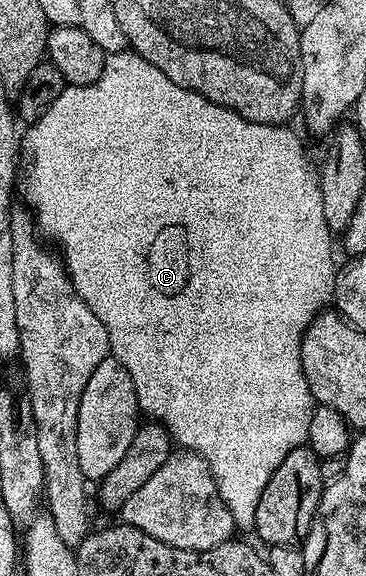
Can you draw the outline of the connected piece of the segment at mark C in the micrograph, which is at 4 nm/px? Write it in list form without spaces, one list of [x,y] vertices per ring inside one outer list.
[[[131,50],[111,53],[104,61],[104,69],[98,82],[94,82],[90,86],[74,86],[73,84],[65,86],[62,94],[58,94],[58,98],[54,98],[52,105],[36,120],[31,121],[27,128],[28,133],[23,133],[22,136],[22,186],[24,182],[24,196],[28,199],[29,204],[27,207],[34,213],[37,229],[45,237],[48,235],[50,239],[64,244],[62,259],[65,268],[68,269],[68,277],[76,287],[78,295],[86,302],[86,306],[90,306],[90,310],[94,310],[94,314],[98,314],[98,322],[102,322],[102,326],[106,326],[111,359],[122,362],[122,366],[126,366],[126,374],[130,374],[130,382],[134,382],[134,394],[140,403],[141,413],[163,426],[181,449],[197,452],[211,466],[214,482],[218,486],[218,494],[222,498],[222,502],[226,502],[237,529],[251,529],[254,522],[254,510],[258,510],[258,498],[262,498],[262,490],[266,490],[266,482],[270,482],[270,474],[274,474],[274,470],[278,470],[278,466],[282,466],[282,458],[286,458],[286,454],[290,454],[290,450],[305,447],[314,401],[310,386],[306,382],[306,374],[302,370],[302,358],[300,357],[302,342],[300,339],[304,337],[304,332],[312,324],[314,317],[325,311],[326,304],[320,300],[331,301],[333,299],[332,286],[336,283],[337,269],[328,265],[328,251],[332,248],[334,233],[326,226],[326,214],[322,214],[320,177],[314,164],[312,168],[307,154],[304,153],[304,144],[300,141],[299,134],[292,129],[292,126],[250,122],[239,116],[234,110],[230,110],[226,106],[218,106],[202,94],[186,90],[182,86],[170,82],[170,78],[166,78],[166,74],[162,74],[162,70],[158,70],[158,66],[146,62],[146,58],[142,58]]]

